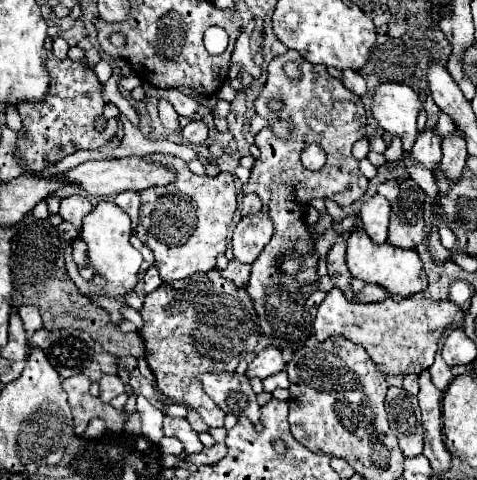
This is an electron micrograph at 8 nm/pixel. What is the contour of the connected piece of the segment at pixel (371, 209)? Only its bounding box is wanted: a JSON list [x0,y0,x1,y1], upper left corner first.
[359,195,391,245]

